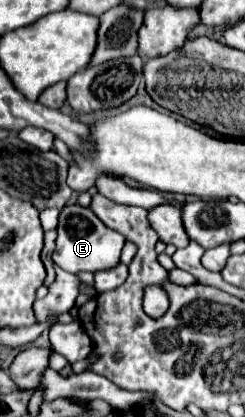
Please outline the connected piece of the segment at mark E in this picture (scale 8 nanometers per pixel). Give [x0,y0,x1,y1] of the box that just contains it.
[54,203,126,273]

